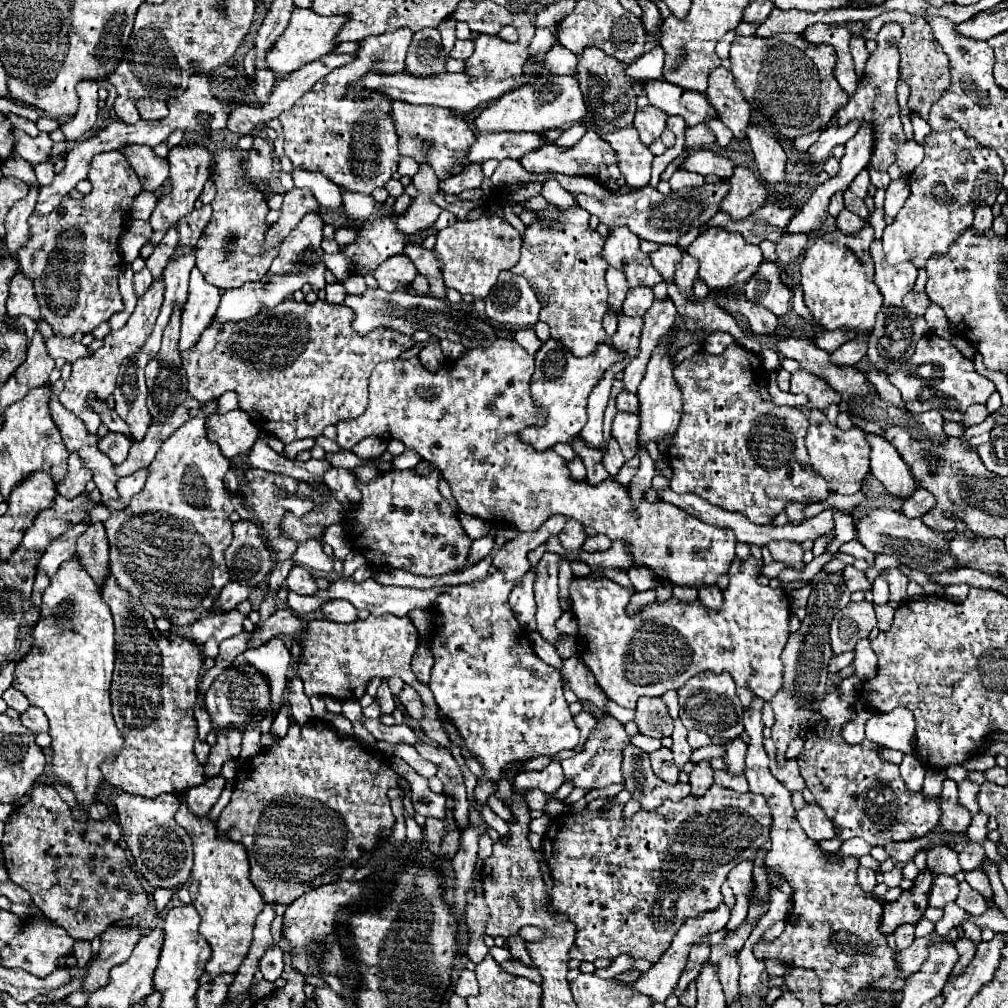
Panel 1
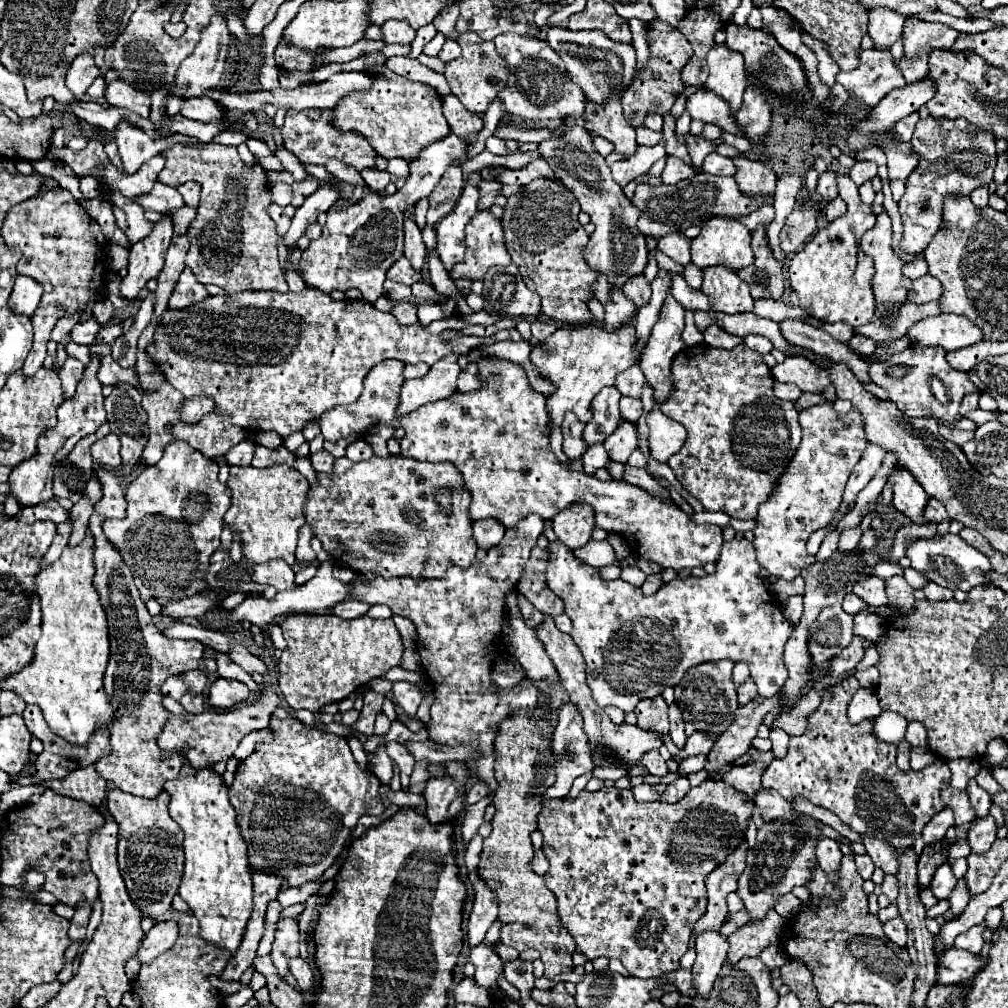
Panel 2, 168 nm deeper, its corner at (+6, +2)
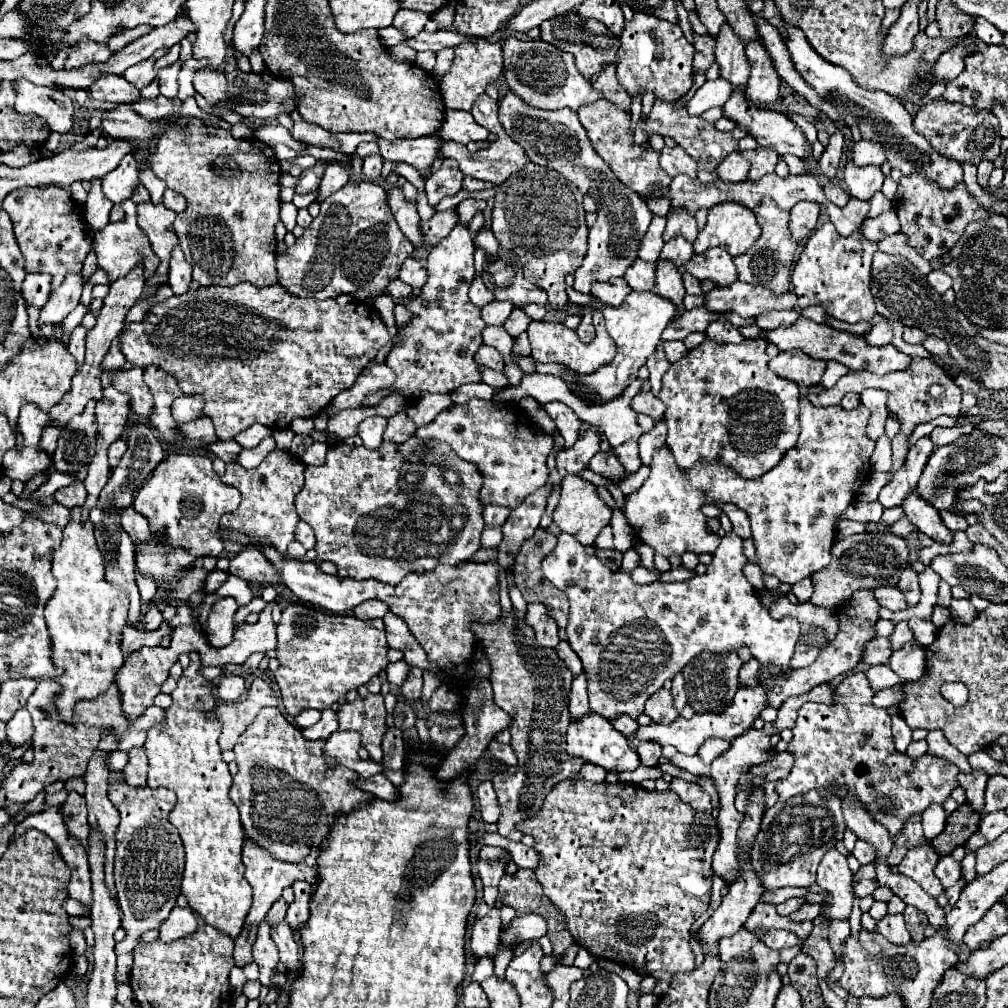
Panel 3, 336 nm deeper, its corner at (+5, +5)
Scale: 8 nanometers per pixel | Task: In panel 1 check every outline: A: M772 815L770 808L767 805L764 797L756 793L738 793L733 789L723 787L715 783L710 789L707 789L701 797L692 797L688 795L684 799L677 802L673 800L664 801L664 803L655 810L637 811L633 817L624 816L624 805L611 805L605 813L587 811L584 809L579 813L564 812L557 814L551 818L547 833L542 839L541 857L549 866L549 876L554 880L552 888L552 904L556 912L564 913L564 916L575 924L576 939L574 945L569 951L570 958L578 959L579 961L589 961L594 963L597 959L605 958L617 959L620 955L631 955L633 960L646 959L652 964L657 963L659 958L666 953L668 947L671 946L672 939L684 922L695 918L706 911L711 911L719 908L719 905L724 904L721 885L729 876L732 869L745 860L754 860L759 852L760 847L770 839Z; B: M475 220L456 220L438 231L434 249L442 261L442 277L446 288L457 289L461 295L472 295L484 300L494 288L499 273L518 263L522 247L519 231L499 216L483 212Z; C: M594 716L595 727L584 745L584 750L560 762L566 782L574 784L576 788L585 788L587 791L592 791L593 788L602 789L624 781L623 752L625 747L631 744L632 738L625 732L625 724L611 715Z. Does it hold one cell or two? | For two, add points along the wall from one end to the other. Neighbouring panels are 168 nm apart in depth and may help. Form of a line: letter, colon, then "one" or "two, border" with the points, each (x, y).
A: one
B: one
C: one

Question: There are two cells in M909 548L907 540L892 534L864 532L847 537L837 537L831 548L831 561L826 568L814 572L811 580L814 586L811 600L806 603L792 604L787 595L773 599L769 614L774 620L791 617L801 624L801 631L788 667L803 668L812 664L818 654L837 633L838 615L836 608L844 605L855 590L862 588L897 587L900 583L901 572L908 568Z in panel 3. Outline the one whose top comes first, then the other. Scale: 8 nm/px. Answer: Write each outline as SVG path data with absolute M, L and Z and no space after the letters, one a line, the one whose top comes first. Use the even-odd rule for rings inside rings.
M864 532L847 537L837 537L831 548L830 564L811 575L814 590L809 602L818 607L836 609L844 605L855 590L897 587L900 583L901 572L906 570L910 564L908 555L907 540L892 532Z
M787 595L773 599L769 614L774 620L791 617L801 624L801 631L788 667L803 668L812 664L837 633L838 615L834 608L818 607L810 602L792 604Z

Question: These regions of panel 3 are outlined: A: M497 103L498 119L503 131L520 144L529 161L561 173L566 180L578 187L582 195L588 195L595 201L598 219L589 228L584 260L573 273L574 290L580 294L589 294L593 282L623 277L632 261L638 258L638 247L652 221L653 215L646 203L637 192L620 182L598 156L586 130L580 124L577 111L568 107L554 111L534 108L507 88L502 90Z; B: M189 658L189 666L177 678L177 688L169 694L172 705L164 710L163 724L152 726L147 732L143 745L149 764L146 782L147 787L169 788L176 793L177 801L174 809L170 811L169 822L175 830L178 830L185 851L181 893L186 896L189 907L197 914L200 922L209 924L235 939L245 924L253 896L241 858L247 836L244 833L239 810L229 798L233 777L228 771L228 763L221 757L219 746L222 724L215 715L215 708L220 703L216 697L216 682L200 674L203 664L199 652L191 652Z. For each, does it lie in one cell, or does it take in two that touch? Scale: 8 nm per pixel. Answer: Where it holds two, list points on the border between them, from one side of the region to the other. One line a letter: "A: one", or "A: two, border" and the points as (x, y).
A: one
B: one

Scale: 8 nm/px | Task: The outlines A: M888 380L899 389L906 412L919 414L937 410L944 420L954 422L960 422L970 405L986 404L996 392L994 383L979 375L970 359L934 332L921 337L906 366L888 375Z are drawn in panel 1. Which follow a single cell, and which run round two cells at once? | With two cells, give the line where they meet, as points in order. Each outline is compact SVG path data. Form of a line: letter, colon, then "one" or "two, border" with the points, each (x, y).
A: one

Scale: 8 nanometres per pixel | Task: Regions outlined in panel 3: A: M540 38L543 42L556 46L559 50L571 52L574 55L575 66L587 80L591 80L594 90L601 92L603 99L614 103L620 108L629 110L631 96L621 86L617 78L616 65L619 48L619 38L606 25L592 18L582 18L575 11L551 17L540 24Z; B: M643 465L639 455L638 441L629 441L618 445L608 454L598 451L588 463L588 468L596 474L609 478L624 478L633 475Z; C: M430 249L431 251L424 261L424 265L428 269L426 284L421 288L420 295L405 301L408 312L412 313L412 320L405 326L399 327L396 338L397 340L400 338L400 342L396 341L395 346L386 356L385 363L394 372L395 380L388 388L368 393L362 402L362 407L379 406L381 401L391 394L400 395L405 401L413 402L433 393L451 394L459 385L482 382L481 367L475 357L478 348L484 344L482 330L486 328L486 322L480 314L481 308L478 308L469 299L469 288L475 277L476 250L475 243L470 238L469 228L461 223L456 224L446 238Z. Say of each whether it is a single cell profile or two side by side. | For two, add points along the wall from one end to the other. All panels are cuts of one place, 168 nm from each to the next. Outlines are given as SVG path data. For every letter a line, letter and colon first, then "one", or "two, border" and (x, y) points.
A: two, border (614, 63), (606, 62), (590, 79)
B: two, border (613, 450), (612, 452), (621, 465), (624, 475)
C: one

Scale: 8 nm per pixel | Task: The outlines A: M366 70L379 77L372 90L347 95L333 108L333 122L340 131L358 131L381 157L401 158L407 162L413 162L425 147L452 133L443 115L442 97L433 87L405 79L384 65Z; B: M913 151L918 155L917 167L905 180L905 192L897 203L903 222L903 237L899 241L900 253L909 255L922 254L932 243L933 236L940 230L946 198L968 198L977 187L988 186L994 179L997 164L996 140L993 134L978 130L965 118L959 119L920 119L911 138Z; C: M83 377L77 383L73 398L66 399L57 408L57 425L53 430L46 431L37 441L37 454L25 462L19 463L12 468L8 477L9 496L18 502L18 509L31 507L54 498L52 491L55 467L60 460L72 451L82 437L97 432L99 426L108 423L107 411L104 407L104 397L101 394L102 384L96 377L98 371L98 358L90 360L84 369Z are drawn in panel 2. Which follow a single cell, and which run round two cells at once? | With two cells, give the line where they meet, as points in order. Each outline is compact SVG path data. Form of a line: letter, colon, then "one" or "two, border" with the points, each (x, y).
A: one
B: one
C: one

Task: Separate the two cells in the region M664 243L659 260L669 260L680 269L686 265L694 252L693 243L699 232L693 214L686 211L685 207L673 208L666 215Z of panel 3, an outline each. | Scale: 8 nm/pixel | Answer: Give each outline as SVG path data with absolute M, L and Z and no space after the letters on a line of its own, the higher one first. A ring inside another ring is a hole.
M685 207L673 208L666 215L665 230L663 233L664 243L672 240L674 236L681 235L686 237L686 240L694 243L699 232L696 219L693 214L686 211Z
M677 235L663 244L659 260L669 260L674 266L683 269L693 254L693 243L686 240L686 237Z

